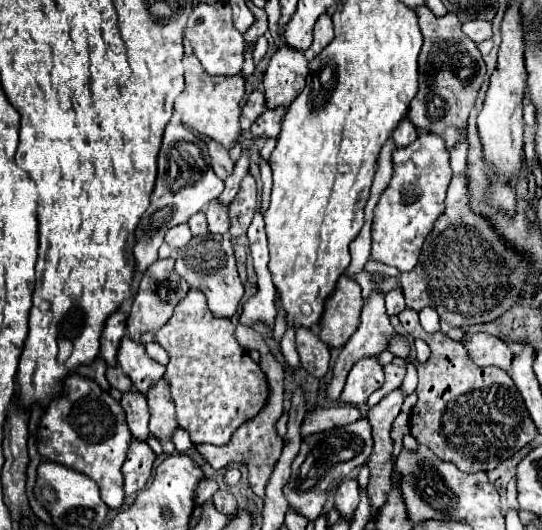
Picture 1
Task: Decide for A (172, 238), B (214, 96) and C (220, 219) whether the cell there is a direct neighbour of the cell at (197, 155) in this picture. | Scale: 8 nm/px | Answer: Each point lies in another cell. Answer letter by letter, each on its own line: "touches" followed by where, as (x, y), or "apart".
A: touches (171, 227)
B: touches (188, 127)
C: touches (209, 202)

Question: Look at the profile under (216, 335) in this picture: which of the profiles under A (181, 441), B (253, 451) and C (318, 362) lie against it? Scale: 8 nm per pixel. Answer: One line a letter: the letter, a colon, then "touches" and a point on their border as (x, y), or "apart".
A: touches (187, 432)
B: touches (246, 420)
C: apart

